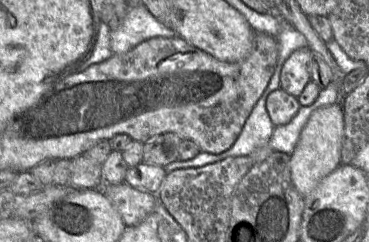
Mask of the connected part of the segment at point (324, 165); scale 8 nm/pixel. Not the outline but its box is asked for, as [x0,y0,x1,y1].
[290,102,344,197]

